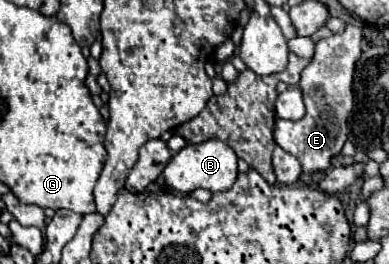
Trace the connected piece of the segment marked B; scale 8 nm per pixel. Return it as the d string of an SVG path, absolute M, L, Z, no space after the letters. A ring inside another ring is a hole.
M208 139L204 143L198 143L198 145L186 145L182 147L178 153L172 155L172 159L168 161L168 165L164 167L164 181L168 187L172 187L174 191L180 191L180 193L190 193L198 187L204 187L212 193L216 191L226 191L234 185L236 177L238 177L238 171L236 171L236 153L222 141L218 139Z

